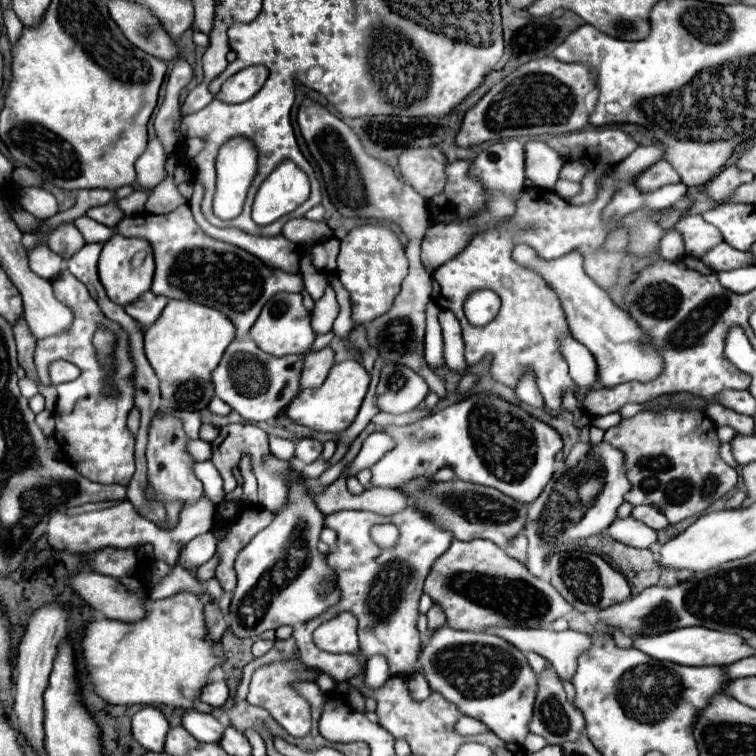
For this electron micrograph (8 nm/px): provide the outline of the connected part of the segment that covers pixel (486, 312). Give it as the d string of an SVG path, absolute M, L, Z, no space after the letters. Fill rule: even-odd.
M481 289L465 301L465 315L473 325L485 325L499 313L499 297L493 291Z

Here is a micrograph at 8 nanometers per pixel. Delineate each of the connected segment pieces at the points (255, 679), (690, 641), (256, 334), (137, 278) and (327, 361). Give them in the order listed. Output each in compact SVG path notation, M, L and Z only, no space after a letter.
M291 655L287 661L277 661L277 663L261 665L261 667L255 669L255 673L251 677L247 701L251 705L265 707L275 717L275 721L283 729L287 729L293 737L303 737L311 729L311 705L307 703L305 697L301 697L293 689L293 683L295 681L317 681L317 675L319 675L319 669L305 667L305 663L299 661L297 655Z
M685 627L685 629L661 633L657 637L633 637L633 643L637 649L645 651L653 659L671 661L679 665L731 665L745 657L755 655L755 651L739 635L713 631L707 627Z
M277 293L275 297L271 297L271 301L263 307L259 319L251 327L249 335L257 343L257 347L275 357L305 353L305 349L309 349L309 345L315 341L315 333L311 329L311 315L303 305L301 293Z
M115 233L109 241L105 241L99 257L99 277L111 301L117 301L119 305L127 305L137 297L141 297L151 287L153 271L155 271L155 263L149 241L139 237L123 237L119 233Z
M325 347L317 353L307 353L305 355L305 365L303 365L303 371L301 371L299 391L321 387L323 381L327 379L329 369L333 367L333 357L335 357L335 353L333 353L331 347Z

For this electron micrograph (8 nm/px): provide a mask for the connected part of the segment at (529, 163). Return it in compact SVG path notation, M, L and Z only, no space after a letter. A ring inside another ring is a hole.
M527 141L525 155L527 155L525 159L527 179L537 187L553 189L565 159L543 141Z

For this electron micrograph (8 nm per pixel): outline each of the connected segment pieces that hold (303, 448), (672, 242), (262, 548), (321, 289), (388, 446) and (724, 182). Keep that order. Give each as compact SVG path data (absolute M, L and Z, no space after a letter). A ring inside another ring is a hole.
M305 437L305 439L301 439L301 441L297 443L297 447L295 447L295 457L301 459L301 461L305 461L305 463L313 463L315 459L321 457L321 451L323 451L323 443L321 443L321 441Z
M669 231L669 233L663 237L661 257L667 259L667 261L679 261L679 259L685 257L683 241L681 241L681 235L679 235L677 231Z
M297 471L287 475L289 495L285 507L275 513L271 525L259 531L251 543L237 555L235 571L237 571L237 587L231 599L231 629L237 637L257 637L267 629L277 629L281 625L297 625L307 623L319 615L323 615L329 607L333 607L341 593L335 585L335 573L327 565L327 559L317 549L321 529L325 527L325 515L315 505L315 495L309 493L311 481L301 477Z
M303 255L303 257L301 257L301 275L303 275L305 289L307 289L307 293L311 295L311 299L313 299L313 301L321 299L323 293L325 293L325 287L329 285L329 281L327 281L327 275L325 275L325 273L313 269L309 255Z
M375 431L371 433L365 441L363 441L363 447L359 451L359 455L355 457L355 461L349 465L349 471L347 471L347 477L355 477L359 471L363 469L369 469L371 465L375 465L377 459L381 459L387 451L391 451L395 447L395 441L391 437L387 437L385 433L381 431Z
M729 167L729 169L723 169L717 175L717 179L713 179L705 189L717 203L725 203L733 197L739 185L751 183L751 181L753 181L753 173L741 173L735 167Z

